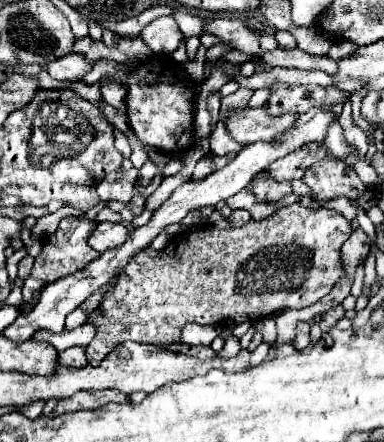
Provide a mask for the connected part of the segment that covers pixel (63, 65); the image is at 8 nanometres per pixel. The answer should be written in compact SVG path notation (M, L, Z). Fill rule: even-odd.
M70 53L66 57L60 57L60 61L52 61L50 65L44 65L44 69L50 73L52 79L58 79L58 81L68 79L68 81L72 81L72 79L80 79L86 73L90 73L92 63L88 63L82 55Z

